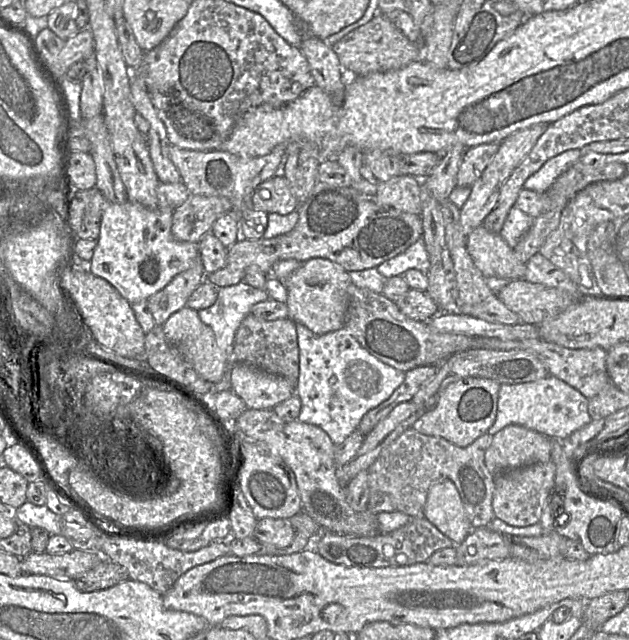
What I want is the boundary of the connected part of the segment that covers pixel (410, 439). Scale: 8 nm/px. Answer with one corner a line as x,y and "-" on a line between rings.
412,427
386,446
367,469
370,491
388,494
396,511
410,517
424,516
430,487
441,480
451,480
462,500
465,513
472,528
487,526
494,518
492,498
494,477
484,463
484,454
492,436
485,433
466,447
458,447
441,437
428,436

